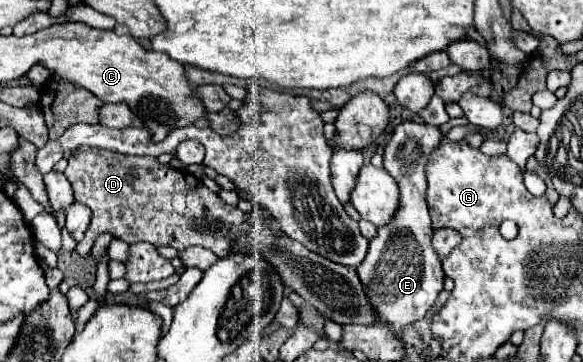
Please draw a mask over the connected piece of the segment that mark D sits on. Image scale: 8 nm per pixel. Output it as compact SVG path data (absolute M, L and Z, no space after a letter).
M75 148L69 156L67 180L73 186L75 200L89 206L93 212L85 240L81 240L81 244L75 248L83 258L91 254L95 240L105 232L127 244L145 240L155 246L173 246L177 250L203 246L213 250L217 256L229 256L235 252L259 252L263 260L269 262L281 276L283 284L297 292L307 304L317 308L325 318L341 326L385 324L375 306L369 302L363 284L353 268L335 264L311 252L287 234L273 234L269 228L271 218L267 212L263 212L257 224L251 224L247 214L243 214L237 206L225 204L201 182L201 178L189 172L179 172L171 166L163 166L151 156L121 156L101 148Z

